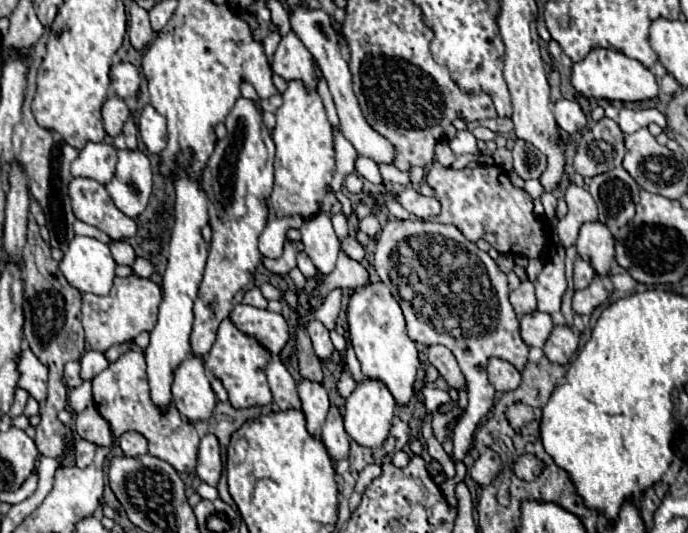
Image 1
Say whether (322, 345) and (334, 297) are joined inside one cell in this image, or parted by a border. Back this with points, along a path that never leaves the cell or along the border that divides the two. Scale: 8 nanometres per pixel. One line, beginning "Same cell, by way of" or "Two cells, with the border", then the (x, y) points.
Two cells, with the border (305, 327), (308, 325), (308, 322), (316, 319), (323, 322), (329, 331)

